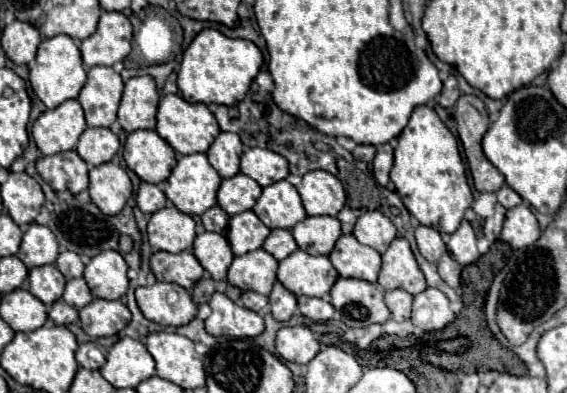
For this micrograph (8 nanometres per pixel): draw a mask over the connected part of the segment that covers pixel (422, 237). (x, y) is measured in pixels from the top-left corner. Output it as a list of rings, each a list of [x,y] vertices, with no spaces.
[[[420,225],[416,229],[416,243],[418,243],[418,249],[420,253],[430,261],[430,263],[436,263],[444,253],[446,253],[446,245],[442,241],[442,235],[432,229],[432,227],[424,227]]]

